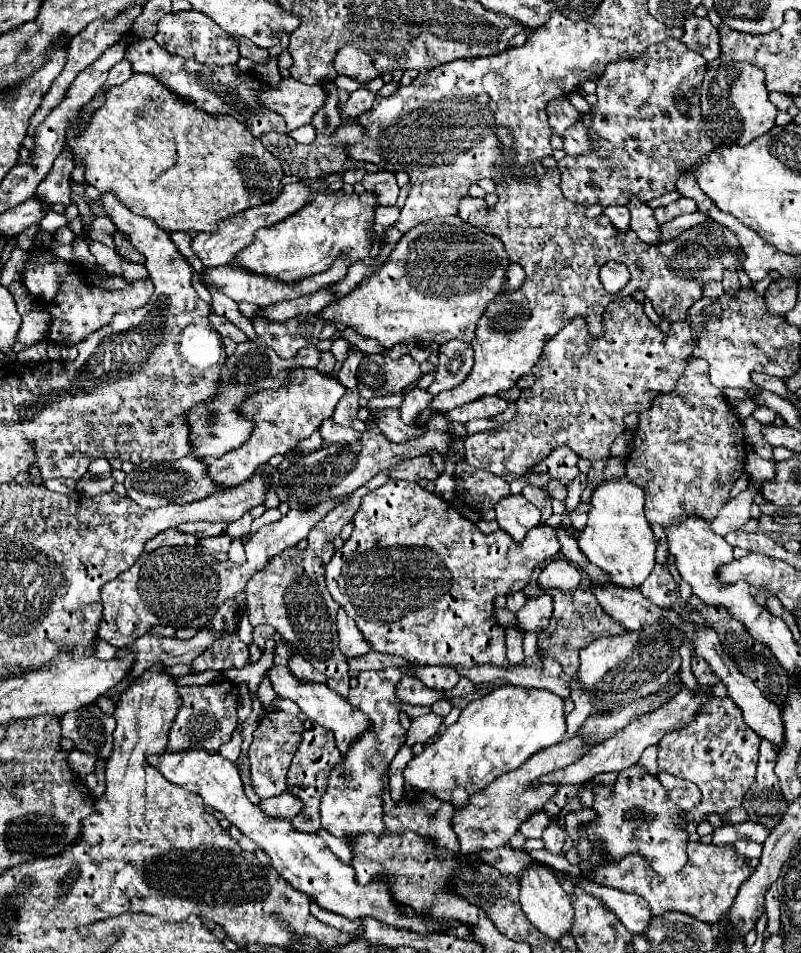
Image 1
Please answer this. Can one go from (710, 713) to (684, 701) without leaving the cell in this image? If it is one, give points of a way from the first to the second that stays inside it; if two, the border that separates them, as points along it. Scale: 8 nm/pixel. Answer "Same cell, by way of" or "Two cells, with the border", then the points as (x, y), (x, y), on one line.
Two cells, with the border (657, 745), (663, 739), (663, 736), (687, 725), (688, 721), (691, 721), (692, 717), (695, 717), (695, 714), (711, 698)

